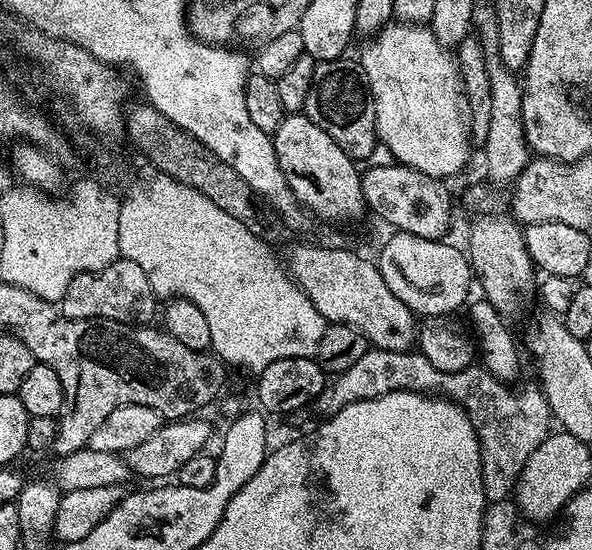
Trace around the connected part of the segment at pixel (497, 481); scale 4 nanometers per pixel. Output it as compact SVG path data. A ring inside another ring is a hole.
M372 347L350 369L335 376L330 385L314 401L321 416L336 415L346 405L363 399L382 397L391 391L418 391L439 393L463 407L468 420L476 430L480 442L480 460L484 471L484 498L488 503L503 503L513 494L518 477L530 461L530 453L542 445L550 433L554 418L548 407L548 398L539 386L511 391L507 382L494 378L483 366L471 365L462 372L446 373L434 369L419 350L387 351Z

